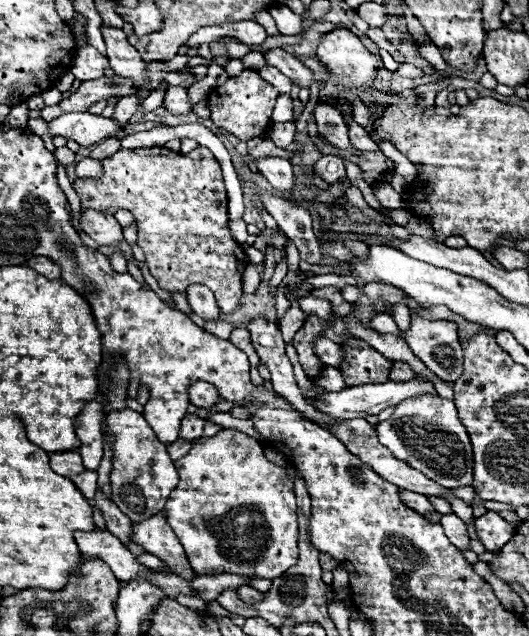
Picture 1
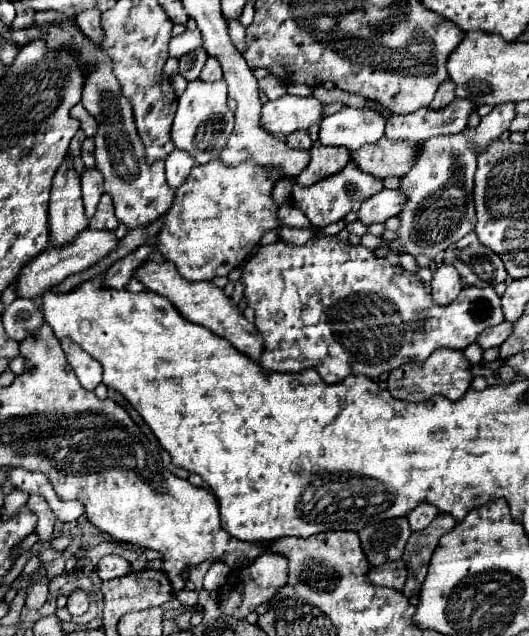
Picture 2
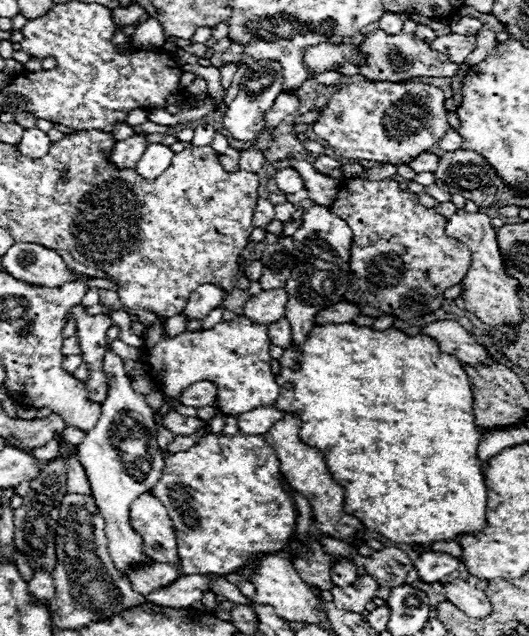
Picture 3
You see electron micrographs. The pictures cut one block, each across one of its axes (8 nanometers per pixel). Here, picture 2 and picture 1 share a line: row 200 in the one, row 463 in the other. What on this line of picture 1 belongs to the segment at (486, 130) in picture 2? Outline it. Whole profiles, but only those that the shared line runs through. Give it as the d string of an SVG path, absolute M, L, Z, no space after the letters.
M422 394L400 402L394 414L376 426L380 444L386 446L398 460L414 470L420 470L430 480L444 488L460 488L472 484L472 444L466 428L458 420L454 402L436 394Z

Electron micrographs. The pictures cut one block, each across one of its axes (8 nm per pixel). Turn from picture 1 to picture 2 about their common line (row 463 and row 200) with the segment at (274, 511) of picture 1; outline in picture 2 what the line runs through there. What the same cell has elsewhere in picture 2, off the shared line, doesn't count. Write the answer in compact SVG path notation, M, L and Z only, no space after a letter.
M214 158L214 160L210 160L208 164L196 166L196 168L192 170L190 178L176 190L176 200L174 200L174 204L172 204L168 216L166 216L166 226L162 228L162 234L158 234L158 238L156 238L158 250L160 250L168 260L172 260L172 262L178 266L178 272L180 272L184 278L188 278L188 280L212 280L212 278L216 278L216 276L228 276L228 272L230 272L234 266L238 266L240 262L244 262L244 260L252 254L252 250L256 248L258 240L262 238L262 234L264 234L266 230L280 228L280 224L278 224L278 220L276 220L278 206L276 206L276 204L272 202L272 198L270 198L272 186L274 186L274 180L268 178L264 166L258 166L258 164L254 164L254 162L242 162L242 164L238 164L238 166L222 166L222 164L220 164L220 158Z

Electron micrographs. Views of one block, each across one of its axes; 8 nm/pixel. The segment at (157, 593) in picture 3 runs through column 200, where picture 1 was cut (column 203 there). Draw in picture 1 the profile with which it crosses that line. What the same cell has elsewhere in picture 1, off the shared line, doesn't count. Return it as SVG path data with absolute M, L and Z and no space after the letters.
M214 574L214 576L194 576L190 580L192 588L204 600L216 600L224 590L236 590L240 586L248 586L250 576L230 576L230 574Z

